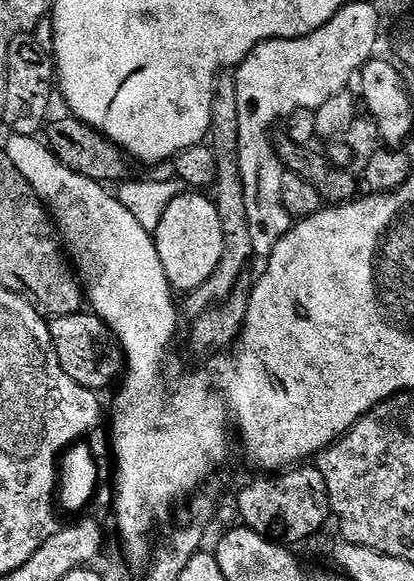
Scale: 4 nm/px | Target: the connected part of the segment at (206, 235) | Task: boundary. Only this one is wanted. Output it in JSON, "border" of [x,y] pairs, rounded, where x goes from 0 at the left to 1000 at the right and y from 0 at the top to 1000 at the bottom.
{"border":[[[440,330],[425,337],[370,398],[379,441],[389,441],[389,461],[423,503],[486,496],[486,489],[514,475],[524,454],[534,454],[534,427],[543,427],[534,372],[524,372],[517,346],[490,334],[498,332]]]}

